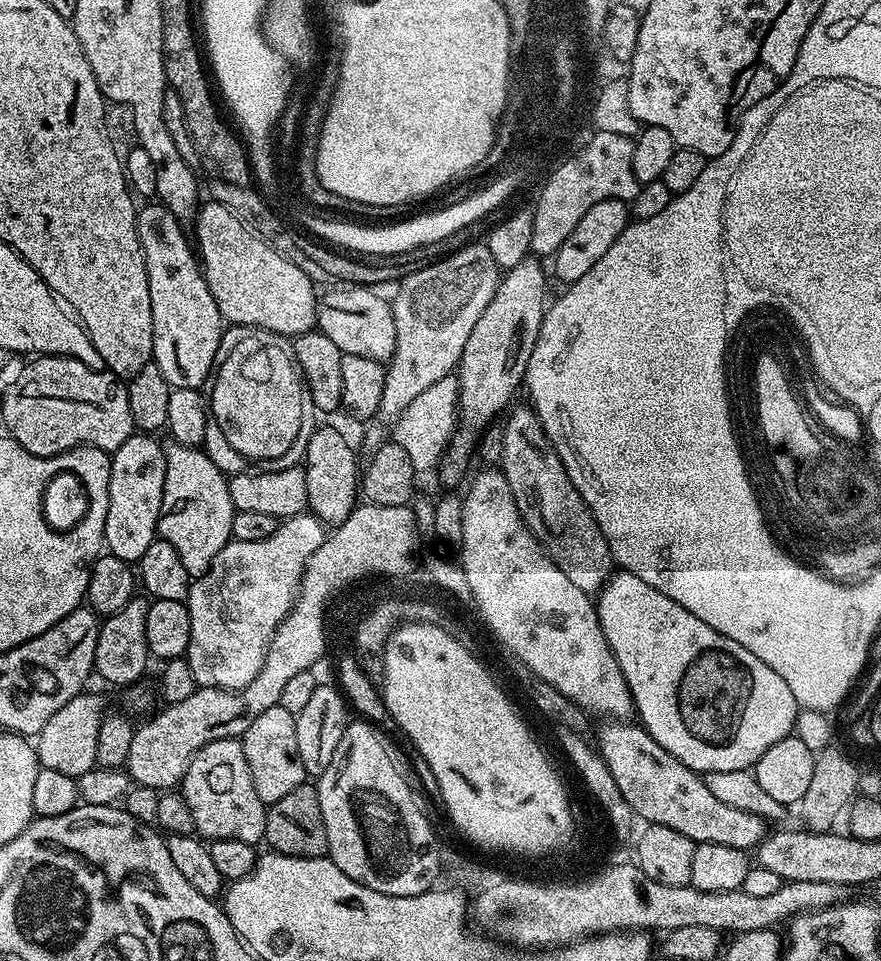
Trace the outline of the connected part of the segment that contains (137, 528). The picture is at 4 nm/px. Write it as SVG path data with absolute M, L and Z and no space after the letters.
M133 434L116 452L111 453L110 490L108 491L108 509L106 510L106 526L104 527L104 548L111 555L129 562L138 562L147 548L156 541L158 518L162 510L162 494L166 486L166 454L165 445L156 441L152 434Z

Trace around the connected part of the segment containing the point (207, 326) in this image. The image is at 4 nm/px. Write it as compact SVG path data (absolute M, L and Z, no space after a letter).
M148 202L136 213L136 229L140 244L144 248L146 278L150 286L150 310L152 311L152 360L162 370L162 378L173 388L205 387L206 381L213 375L216 351L222 335L220 311L206 286L204 269L200 267L197 253L194 251L190 236L184 233L185 225L165 204Z

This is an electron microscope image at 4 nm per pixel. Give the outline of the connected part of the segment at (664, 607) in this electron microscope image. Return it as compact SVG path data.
M623 570L613 571L595 597L594 603L598 622L602 626L602 634L626 678L626 686L632 695L635 715L637 717L640 715L639 723L652 735L654 742L658 742L658 746L662 746L670 754L674 754L674 758L678 758L693 772L703 774L718 770L751 769L758 762L758 758L762 758L762 754L766 754L766 750L770 750L770 746L774 746L774 742L782 742L782 738L793 735L798 705L794 694L790 694L790 686L786 686L786 682L782 682L782 678L778 678L778 674L774 674L774 670L770 670L770 666L766 666L766 662L762 662L762 658L754 658L754 654L750 654L750 650L746 650L746 646L738 646L738 642L726 638L726 634L718 634L718 630L710 630L710 626L706 626L706 622L702 622L702 618L694 618L694 614L690 614L690 610L682 610L682 606L678 606L678 602L666 598L666 594L654 590L654 586L646 586L646 582L642 582L642 578L634 578L634 574Z

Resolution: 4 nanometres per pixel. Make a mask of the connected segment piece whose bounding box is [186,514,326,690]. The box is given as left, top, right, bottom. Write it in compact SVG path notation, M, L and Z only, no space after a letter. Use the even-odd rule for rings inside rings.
M301 514L285 519L270 538L258 542L229 540L228 545L214 558L206 574L195 577L188 585L188 613L190 614L190 642L186 659L201 688L244 688L258 674L264 664L268 644L278 626L288 617L296 594L300 591L300 579L308 564L310 554L322 546L326 526L311 514Z

